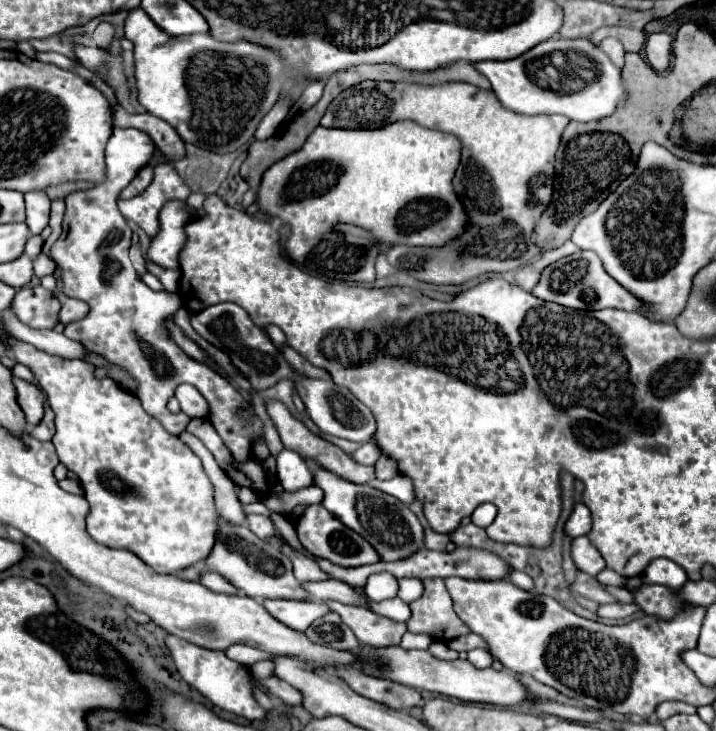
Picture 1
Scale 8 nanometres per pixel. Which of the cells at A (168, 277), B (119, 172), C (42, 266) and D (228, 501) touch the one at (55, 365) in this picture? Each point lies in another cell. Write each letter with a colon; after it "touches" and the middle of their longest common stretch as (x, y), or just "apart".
A: apart
B: touches (141, 404)
C: apart
D: touches (205, 473)

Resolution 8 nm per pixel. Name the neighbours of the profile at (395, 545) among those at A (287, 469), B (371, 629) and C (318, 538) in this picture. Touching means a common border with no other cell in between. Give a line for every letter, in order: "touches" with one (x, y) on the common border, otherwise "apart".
A: touches (312, 474)
B: apart
C: touches (352, 529)

